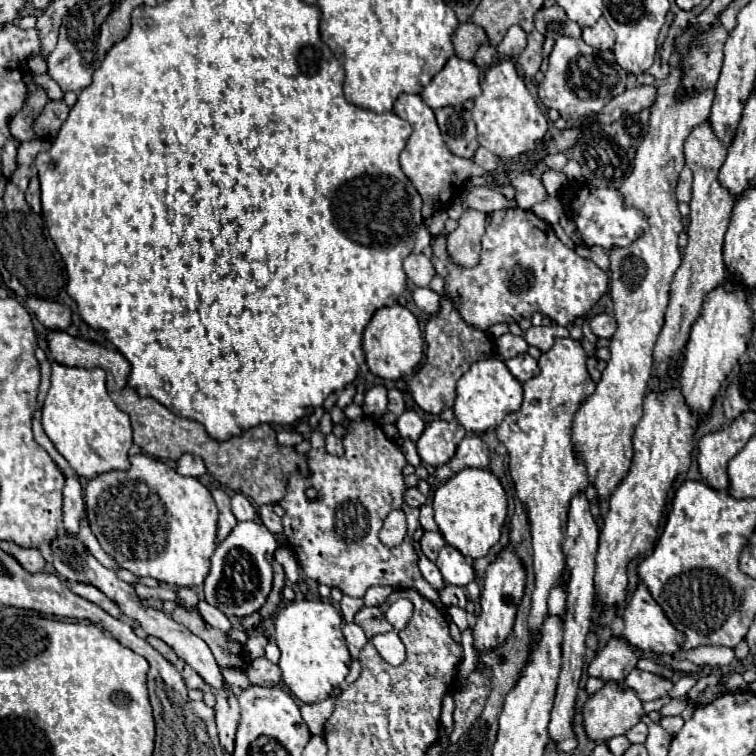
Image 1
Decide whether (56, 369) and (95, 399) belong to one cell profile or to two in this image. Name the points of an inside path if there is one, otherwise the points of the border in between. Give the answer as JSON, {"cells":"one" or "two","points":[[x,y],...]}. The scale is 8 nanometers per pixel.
{"cells":"one","points":[[71,408],[85,411]]}

